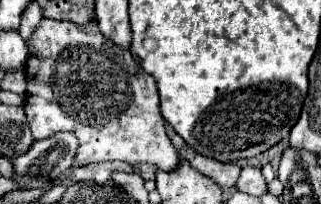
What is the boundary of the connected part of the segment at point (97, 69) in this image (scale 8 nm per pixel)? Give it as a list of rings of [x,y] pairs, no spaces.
[[[42,19],[30,37],[28,49],[30,57],[26,59],[24,69],[28,81],[24,111],[28,115],[34,141],[46,139],[58,131],[76,133],[78,153],[74,157],[74,167],[96,165],[104,161],[126,161],[130,165],[152,163],[158,169],[170,171],[180,163],[180,155],[166,135],[164,119],[158,109],[160,99],[156,79],[134,61],[128,49],[110,43],[100,33],[94,19],[88,25]]]

